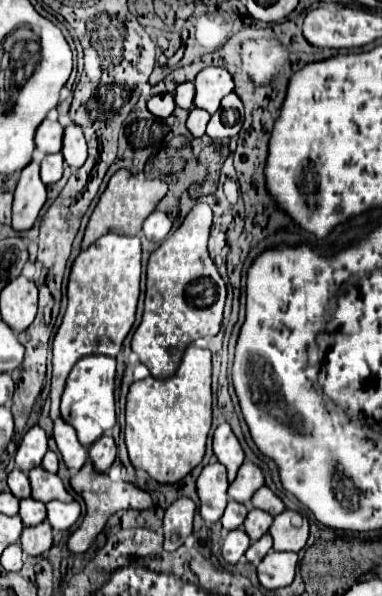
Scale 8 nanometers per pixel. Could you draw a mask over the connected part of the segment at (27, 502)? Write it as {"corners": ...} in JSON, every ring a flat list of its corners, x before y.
{"corners":[[25,498,25,500,21,500,19,516,21,516,25,528,37,526,45,520,45,504,39,500,33,500,33,498]]}

